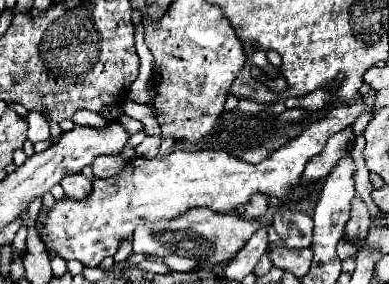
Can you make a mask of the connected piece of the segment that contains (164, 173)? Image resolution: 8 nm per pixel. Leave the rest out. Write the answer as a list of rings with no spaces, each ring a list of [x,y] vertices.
[[[357,99],[351,105],[337,105],[331,107],[327,111],[325,117],[319,117],[315,121],[309,123],[309,127],[297,135],[295,139],[291,139],[287,145],[275,149],[267,159],[263,159],[257,165],[251,165],[243,159],[233,157],[227,151],[173,151],[161,159],[145,159],[145,157],[135,157],[131,159],[125,169],[109,179],[93,179],[93,193],[83,199],[83,201],[73,201],[73,199],[61,199],[53,205],[53,209],[49,211],[49,217],[45,221],[45,229],[43,229],[43,243],[47,245],[49,253],[59,253],[63,259],[77,259],[81,261],[85,267],[97,267],[105,257],[113,257],[117,251],[117,245],[121,239],[131,239],[133,231],[139,223],[147,221],[147,219],[173,219],[181,213],[185,213],[191,207],[207,207],[215,213],[229,213],[233,209],[237,209],[239,205],[249,203],[251,195],[261,193],[265,197],[275,197],[279,199],[283,205],[287,207],[295,207],[297,203],[301,203],[307,195],[317,193],[317,181],[303,185],[301,183],[301,173],[305,169],[305,165],[309,163],[309,159],[317,153],[321,153],[321,149],[325,147],[327,139],[335,133],[339,133],[341,129],[345,129],[347,125],[355,123],[355,119],[365,111],[363,101]]]

